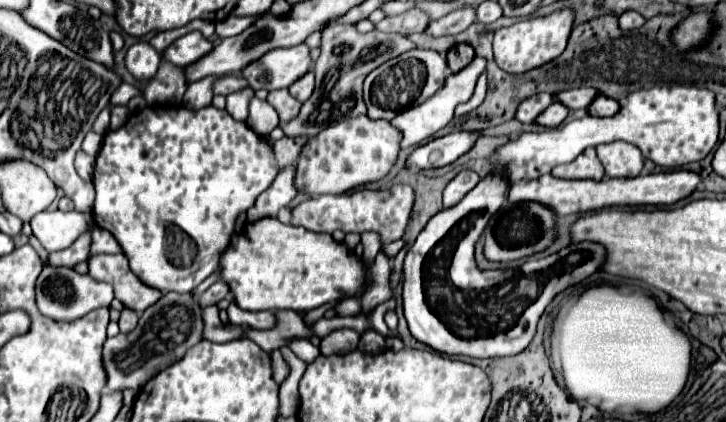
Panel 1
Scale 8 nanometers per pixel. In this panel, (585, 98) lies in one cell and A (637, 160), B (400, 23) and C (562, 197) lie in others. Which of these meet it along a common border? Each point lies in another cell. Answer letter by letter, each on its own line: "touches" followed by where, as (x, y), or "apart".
A: apart
B: apart
C: apart

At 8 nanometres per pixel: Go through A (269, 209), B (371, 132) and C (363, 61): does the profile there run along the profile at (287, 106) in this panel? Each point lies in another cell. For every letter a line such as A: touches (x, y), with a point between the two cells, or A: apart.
A: apart
B: apart
C: touches (293, 116)

